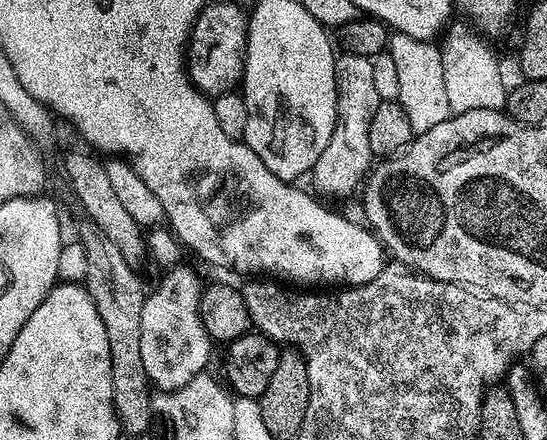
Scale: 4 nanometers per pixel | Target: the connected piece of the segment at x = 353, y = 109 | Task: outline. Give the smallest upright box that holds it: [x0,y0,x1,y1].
[310,53,379,197]

